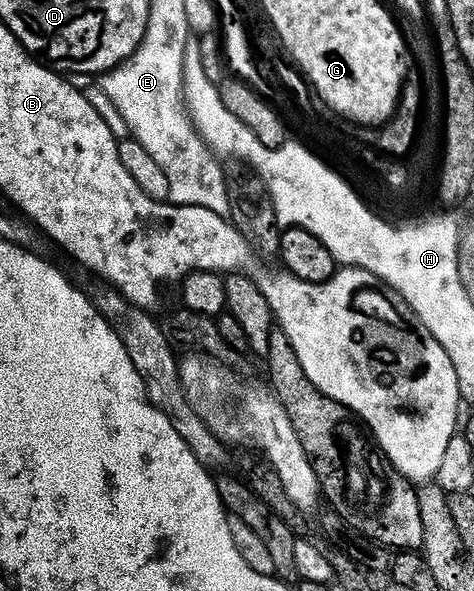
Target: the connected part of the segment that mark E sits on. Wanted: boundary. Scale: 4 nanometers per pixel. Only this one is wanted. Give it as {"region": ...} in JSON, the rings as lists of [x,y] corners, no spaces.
{"region":[[[144,36],[138,51],[127,62],[101,75],[102,94],[114,105],[114,110],[126,121],[131,130],[133,141],[144,144],[148,153],[155,158],[156,164],[164,168],[170,185],[170,201],[175,206],[195,206],[208,208],[212,212],[226,216],[230,212],[228,188],[226,187],[227,171],[222,170],[223,163],[219,155],[206,145],[198,127],[190,118],[190,109],[186,106],[186,81],[184,80],[184,56],[188,40],[192,36]]]}

